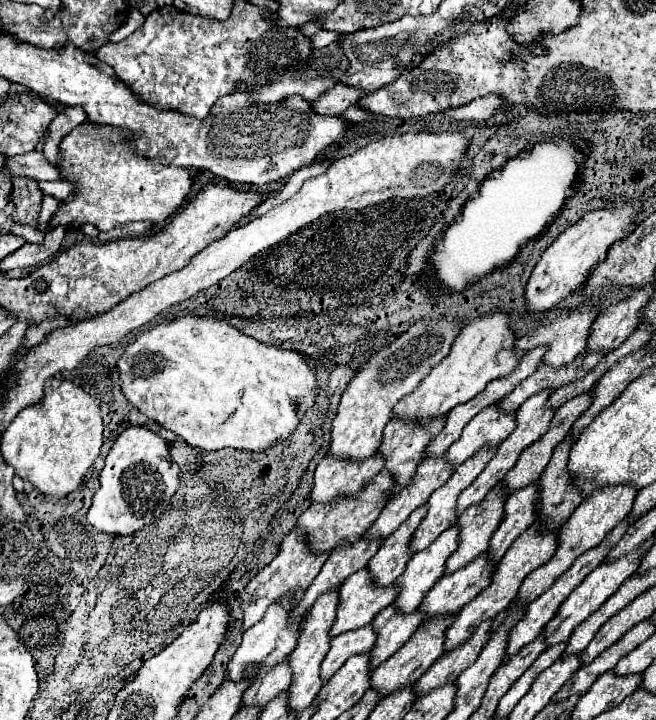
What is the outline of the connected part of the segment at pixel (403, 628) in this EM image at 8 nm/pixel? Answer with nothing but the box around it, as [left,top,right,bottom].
[371,607,423,669]

